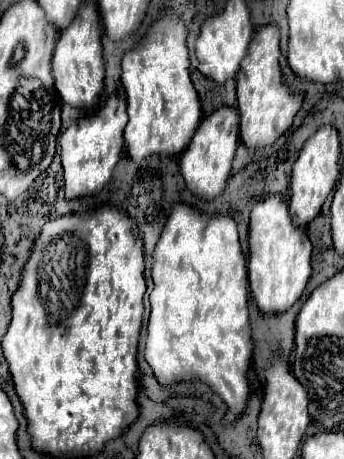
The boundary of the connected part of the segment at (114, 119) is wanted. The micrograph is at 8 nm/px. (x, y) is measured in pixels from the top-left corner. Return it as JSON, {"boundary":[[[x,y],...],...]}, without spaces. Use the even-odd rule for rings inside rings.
{"boundary":[[[114,94],[106,100],[104,108],[94,116],[76,120],[60,140],[62,146],[62,166],[64,166],[64,182],[66,182],[66,198],[84,198],[96,196],[104,184],[112,178],[112,170],[120,160],[120,152],[124,148],[124,126],[126,126],[126,102],[122,96]]]}

